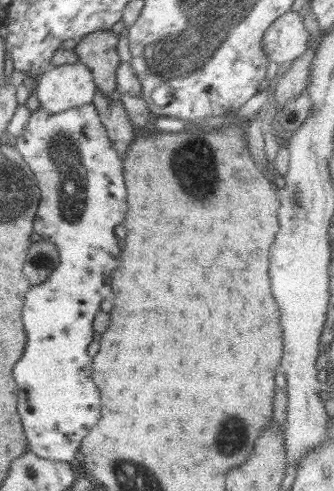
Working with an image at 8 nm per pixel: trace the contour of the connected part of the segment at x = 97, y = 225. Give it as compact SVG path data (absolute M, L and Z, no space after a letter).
M93 103L64 110L64 112L58 114L49 113L43 108L32 112L28 124L24 127L23 133L16 139L13 147L23 156L26 164L35 174L42 196L33 218L34 232L39 234L44 241L56 244L59 253L59 266L54 268L46 281L32 286L26 294L26 302L24 302L24 310L22 310L22 314L24 314L22 322L24 322L24 330L26 330L26 336L28 336L28 344L26 344L26 350L24 350L20 362L16 362L16 366L14 366L14 378L16 378L16 384L18 384L18 414L20 414L22 424L24 424L24 434L26 434L30 451L40 458L75 463L74 456L76 456L84 436L90 432L90 428L100 420L101 416L100 396L98 396L98 390L96 390L96 386L91 380L93 358L88 355L88 344L94 340L93 321L96 314L101 310L100 305L104 300L114 296L112 290L110 290L110 280L112 280L110 272L114 272L116 266L120 266L120 246L118 246L118 238L114 234L114 228L124 222L124 216L126 216L126 210L128 210L126 208L127 188L123 175L123 159L108 138L106 129Z

